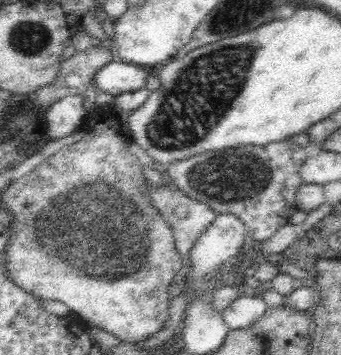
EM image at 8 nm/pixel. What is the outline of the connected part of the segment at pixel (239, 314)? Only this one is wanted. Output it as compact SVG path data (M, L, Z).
M261 295L241 296L233 300L230 306L222 311L222 314L230 330L245 329L263 317L267 308Z

